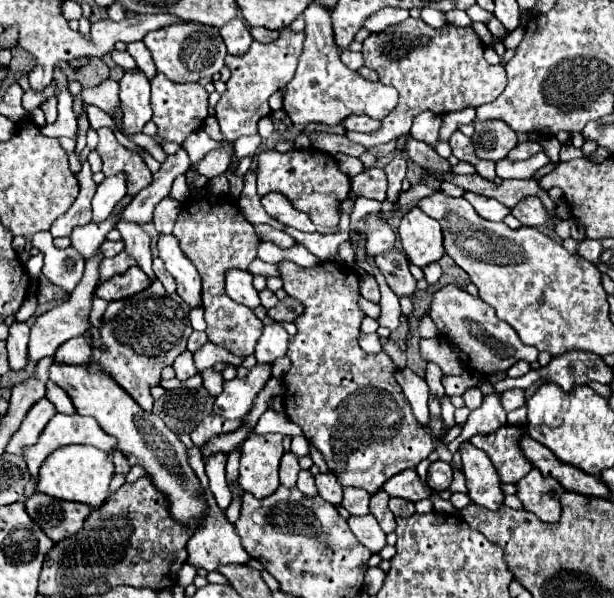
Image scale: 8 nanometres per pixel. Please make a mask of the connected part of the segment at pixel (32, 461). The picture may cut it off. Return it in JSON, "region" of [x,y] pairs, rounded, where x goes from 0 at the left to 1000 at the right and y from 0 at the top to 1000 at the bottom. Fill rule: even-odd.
{"region":[[[91,692],[72,716],[62,742],[42,749],[39,756],[46,786],[57,804],[62,803],[62,783],[68,779],[68,773],[91,749],[111,746],[111,742],[143,742],[169,756],[189,753],[189,739],[156,709],[156,702],[143,696],[130,696],[130,692],[117,692],[117,696]]]}

